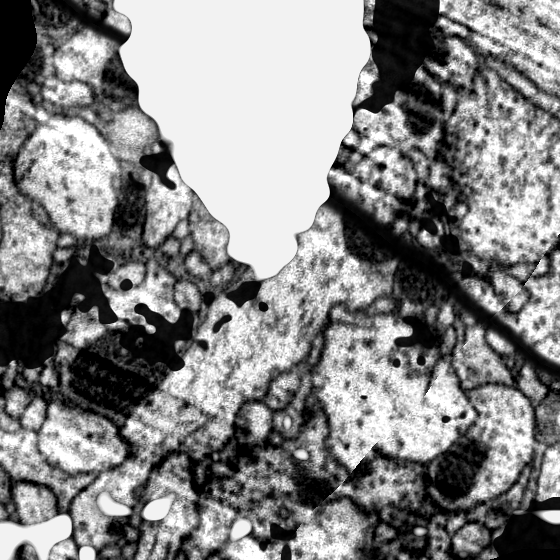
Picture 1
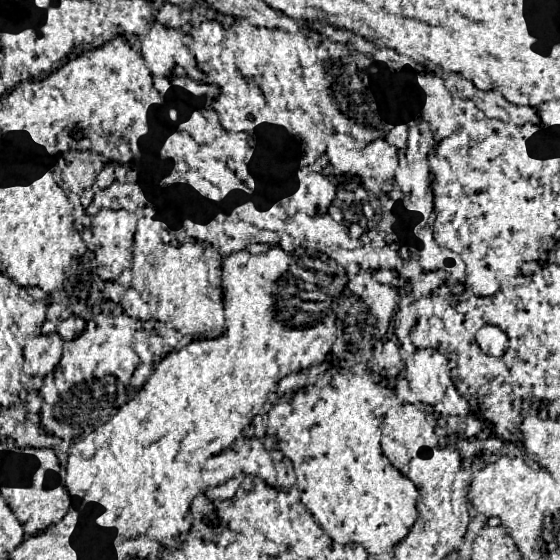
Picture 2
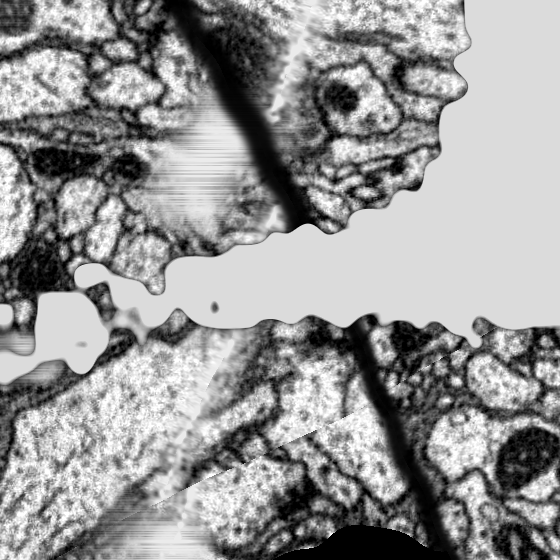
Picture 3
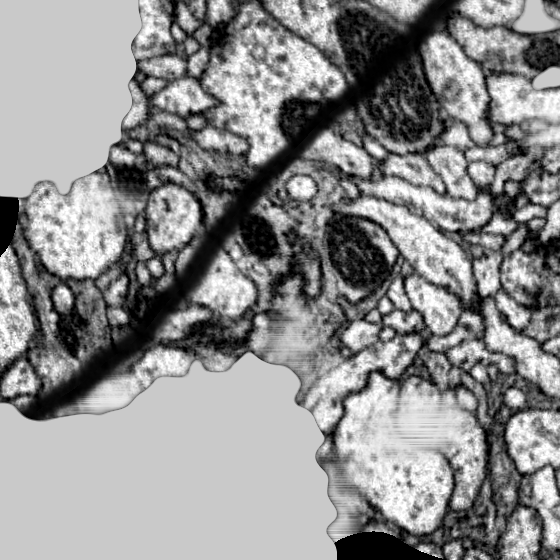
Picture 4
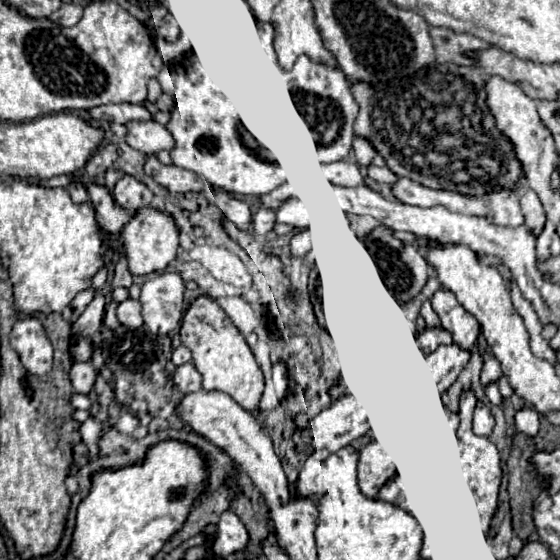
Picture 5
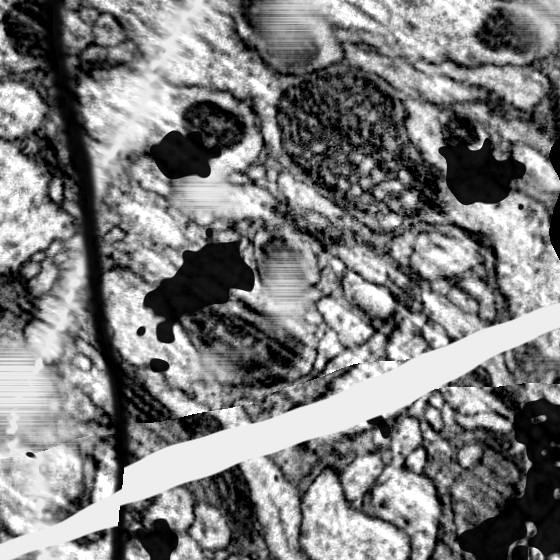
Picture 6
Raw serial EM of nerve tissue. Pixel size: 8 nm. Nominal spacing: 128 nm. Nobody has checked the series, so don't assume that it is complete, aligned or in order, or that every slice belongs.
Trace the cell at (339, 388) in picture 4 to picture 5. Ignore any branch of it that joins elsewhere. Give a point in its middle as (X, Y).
(350, 418)

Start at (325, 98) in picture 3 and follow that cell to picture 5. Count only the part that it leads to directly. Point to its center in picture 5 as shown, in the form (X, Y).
(516, 113)

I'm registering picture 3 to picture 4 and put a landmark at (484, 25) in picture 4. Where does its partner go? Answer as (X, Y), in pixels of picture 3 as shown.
(411, 57)

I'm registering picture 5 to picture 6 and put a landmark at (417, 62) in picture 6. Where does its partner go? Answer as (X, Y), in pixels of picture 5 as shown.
(511, 48)

